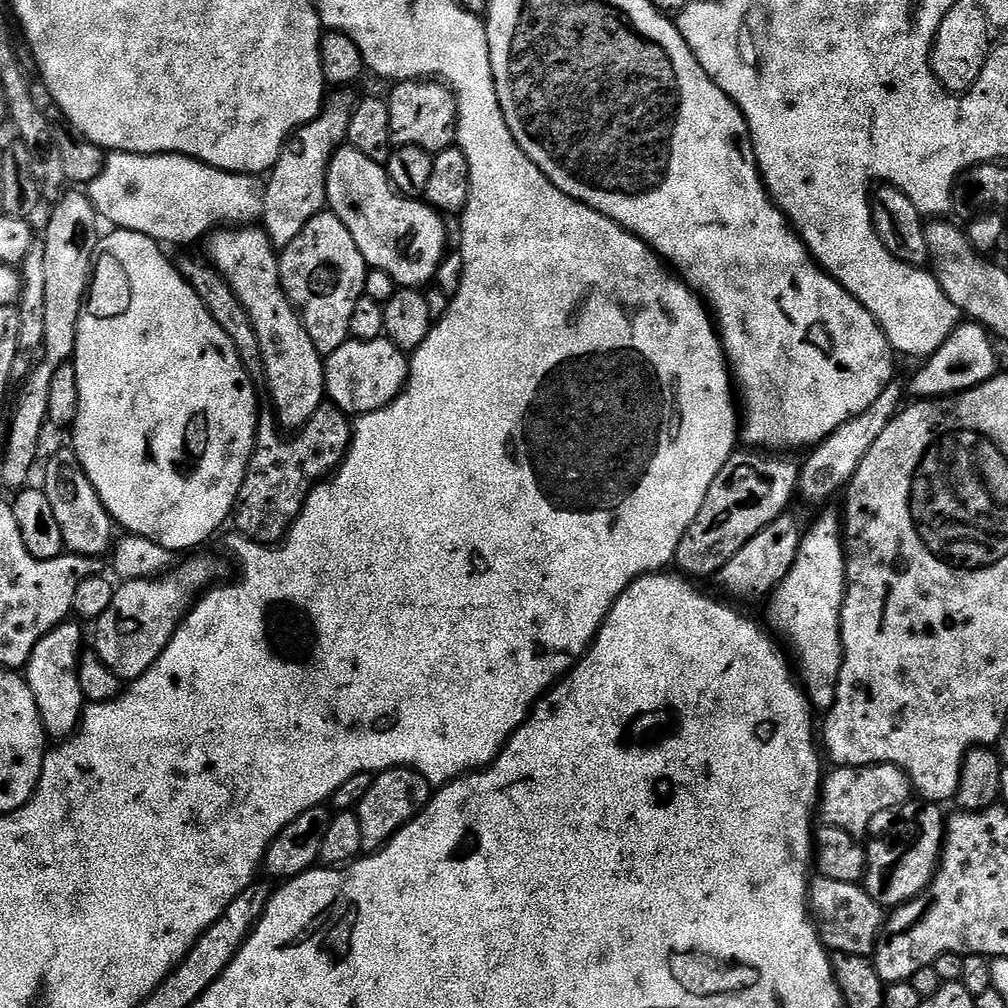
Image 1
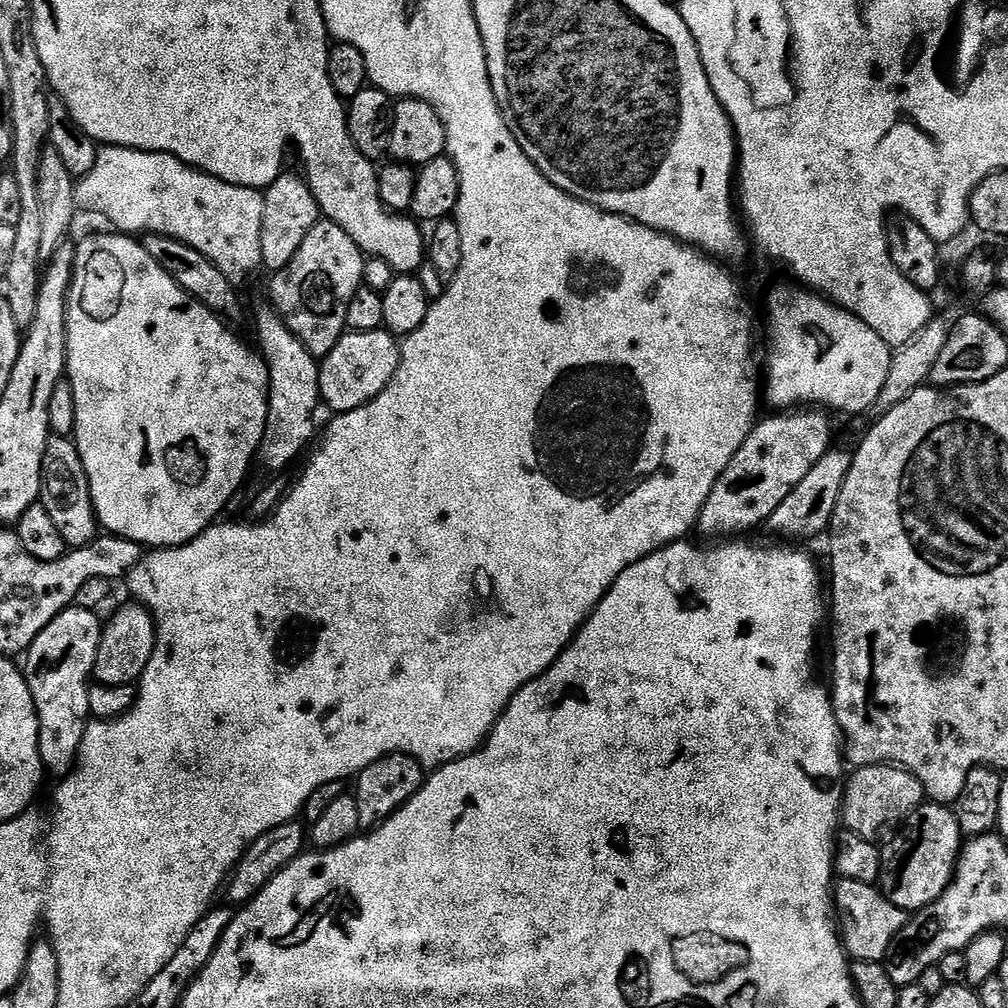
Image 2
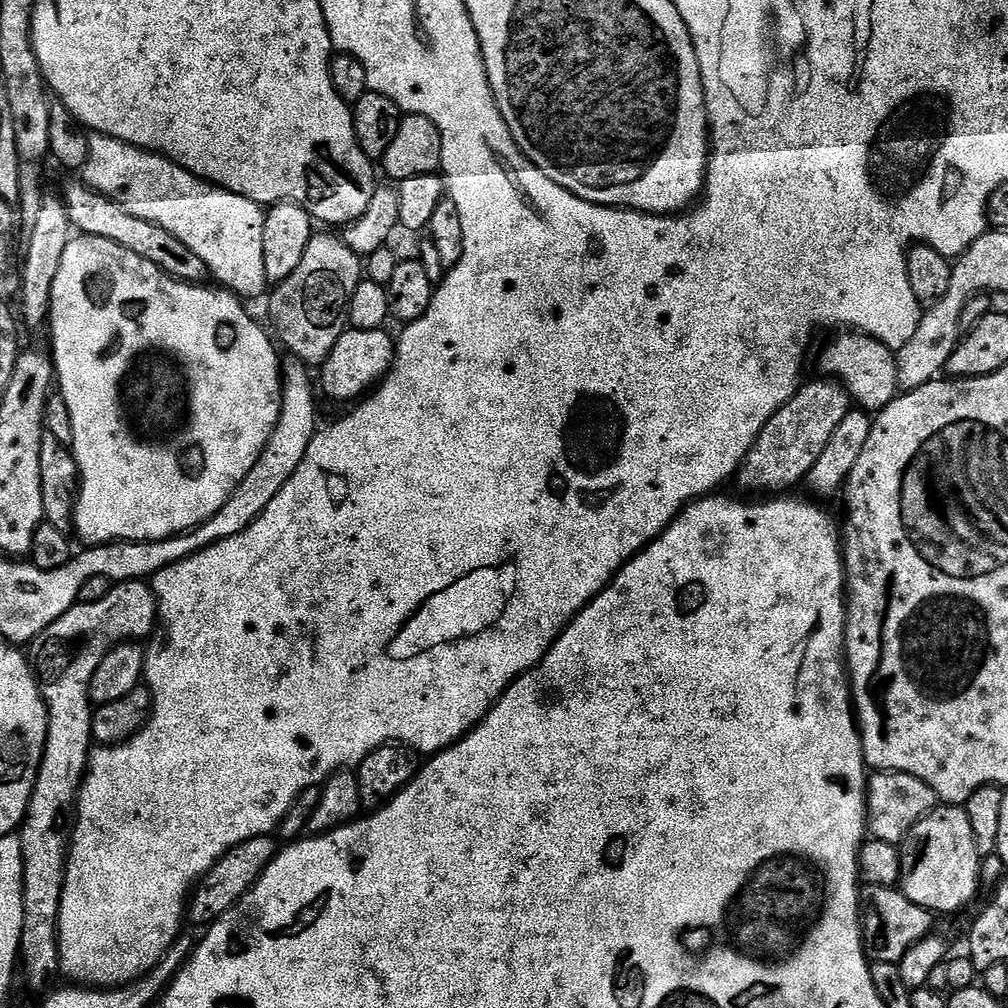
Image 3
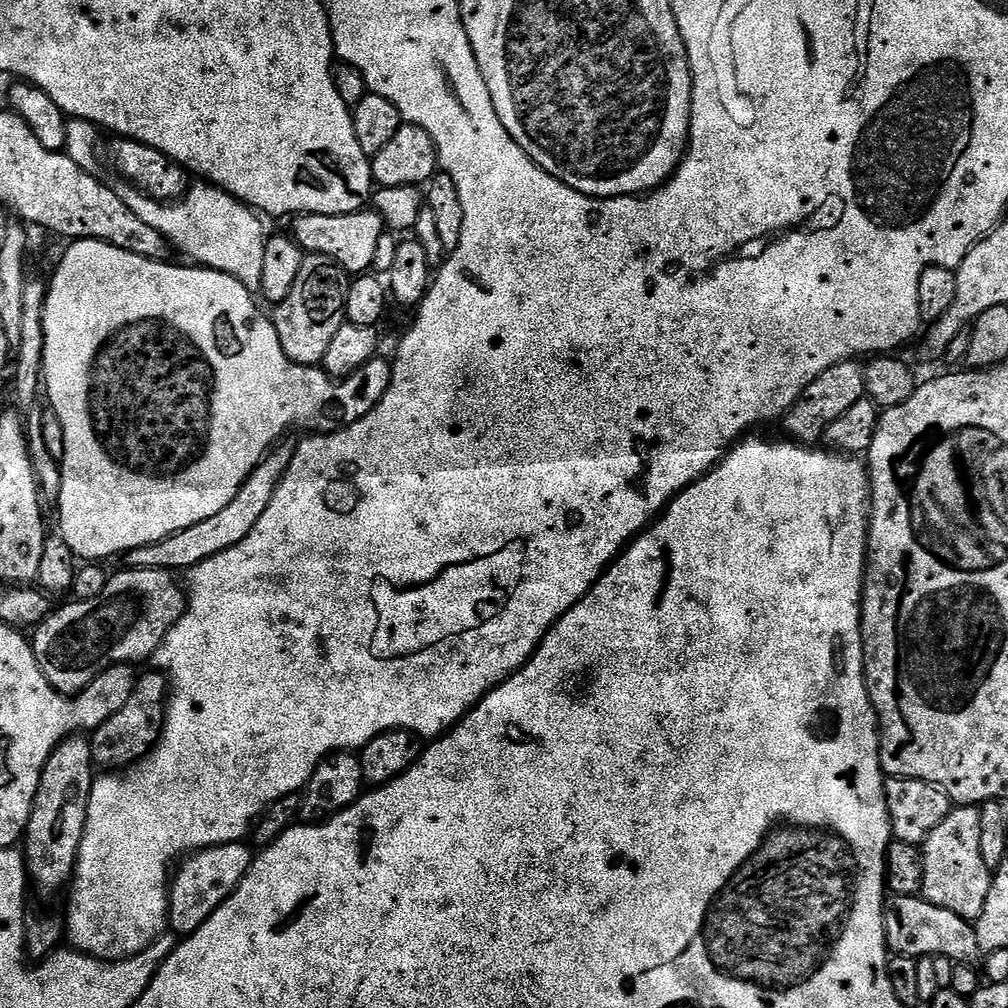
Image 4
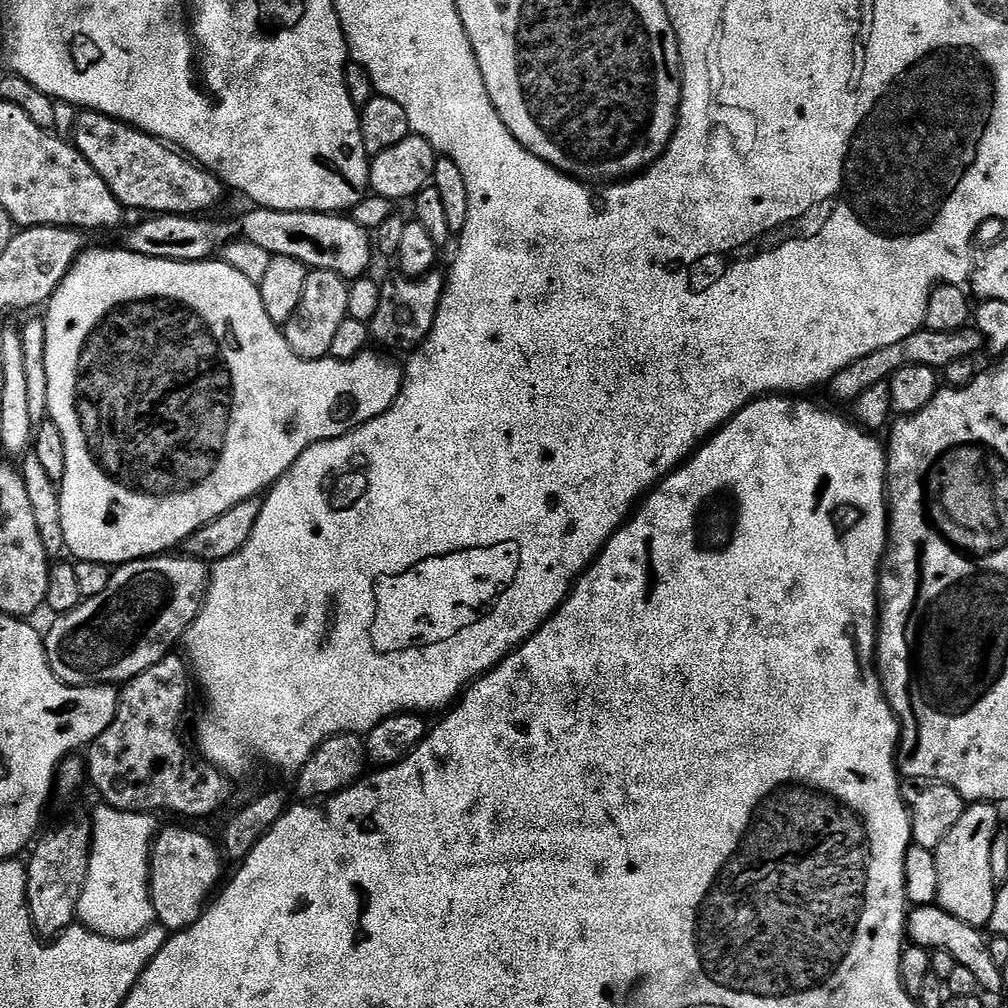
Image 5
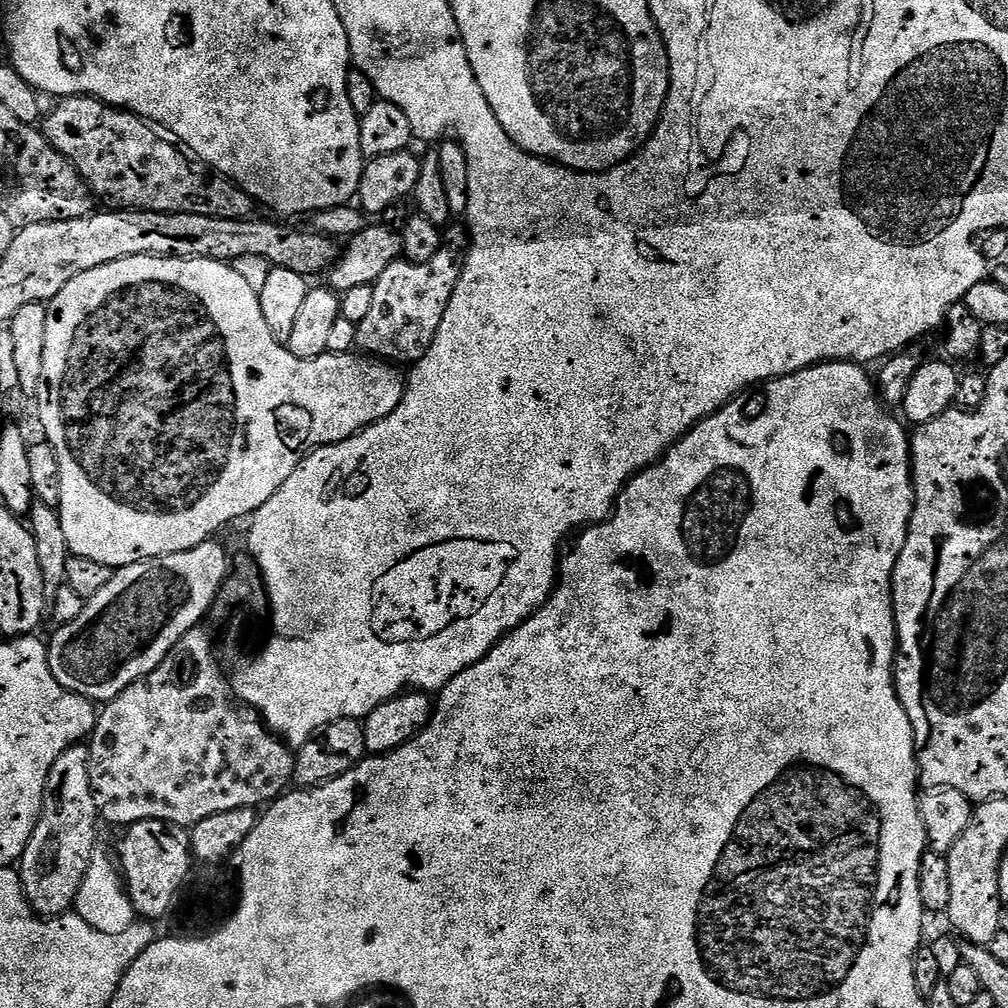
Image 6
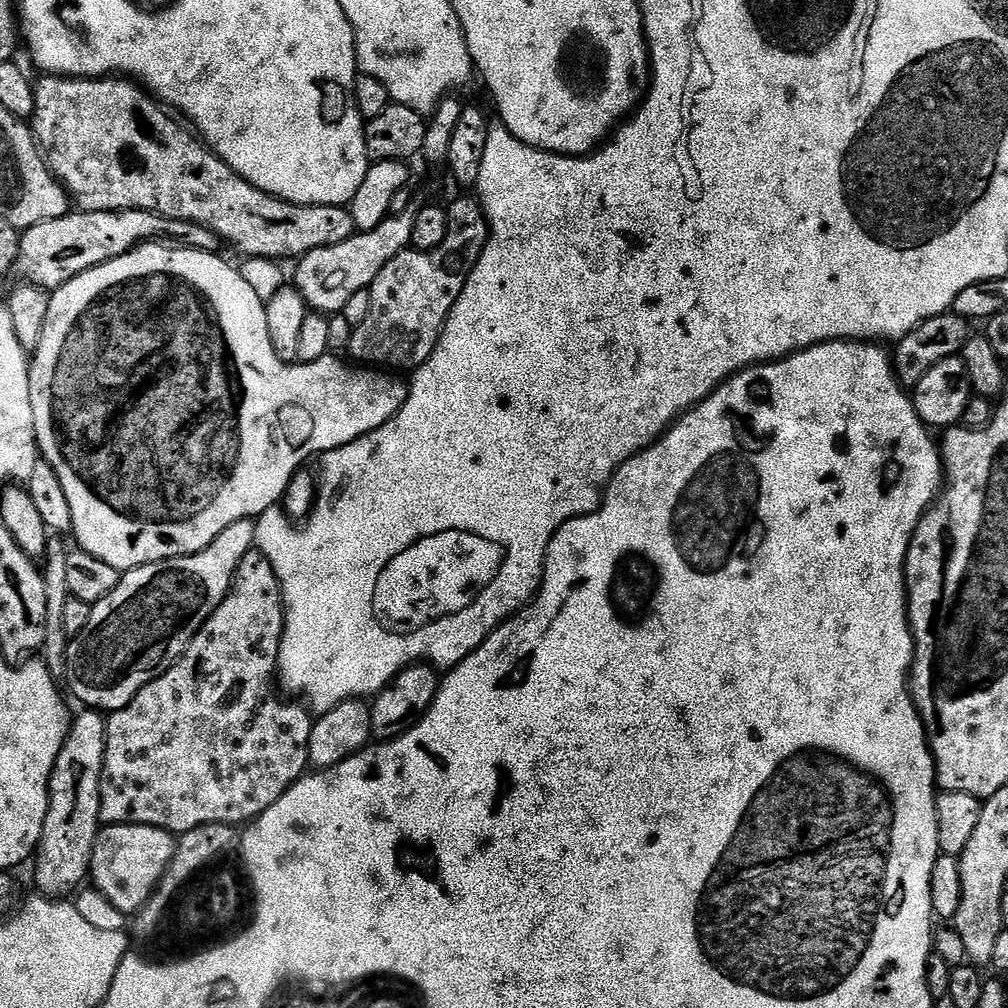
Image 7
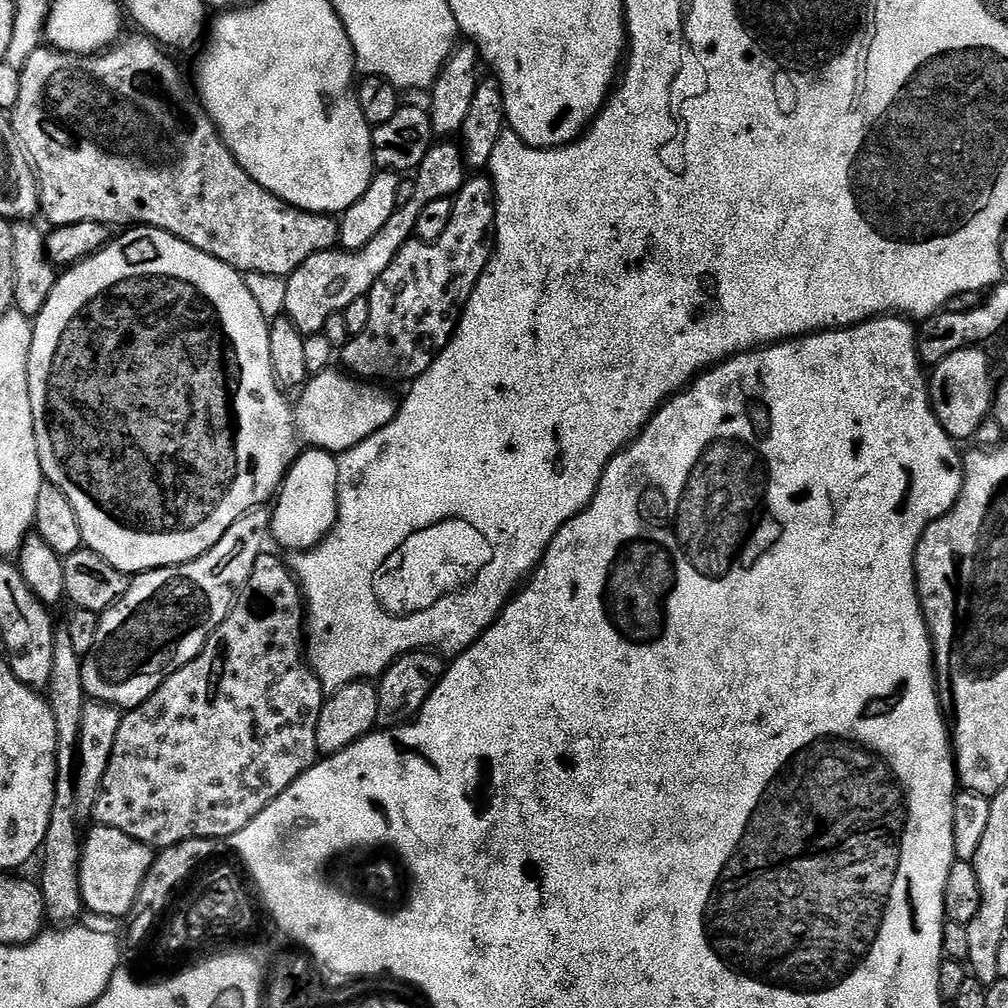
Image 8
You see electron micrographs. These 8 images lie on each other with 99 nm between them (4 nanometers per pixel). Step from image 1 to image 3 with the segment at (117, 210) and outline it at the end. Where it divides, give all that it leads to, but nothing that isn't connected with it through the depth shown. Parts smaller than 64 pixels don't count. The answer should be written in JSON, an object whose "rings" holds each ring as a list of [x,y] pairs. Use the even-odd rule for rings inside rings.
{"rings":[[[99,134],[89,135],[82,175],[89,188],[118,202],[134,218],[154,222],[154,226],[174,234],[206,262],[209,277],[241,301],[256,300],[269,291],[262,250],[266,212],[250,198],[207,184],[164,156]]]}

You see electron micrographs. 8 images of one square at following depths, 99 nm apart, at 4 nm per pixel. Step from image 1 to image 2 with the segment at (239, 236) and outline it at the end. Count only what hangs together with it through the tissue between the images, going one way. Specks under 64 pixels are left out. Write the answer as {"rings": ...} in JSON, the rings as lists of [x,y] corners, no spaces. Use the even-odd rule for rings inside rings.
{"rings":[[[265,306],[256,316],[256,340],[258,351],[268,367],[268,421],[260,443],[258,464],[268,472],[280,472],[283,468],[290,467],[300,455],[303,457],[309,451],[308,443],[316,432],[316,407],[321,407],[322,404],[320,365],[317,357],[312,356],[310,350],[302,346],[302,342],[298,342],[296,335],[285,326],[284,319],[271,307]]]}

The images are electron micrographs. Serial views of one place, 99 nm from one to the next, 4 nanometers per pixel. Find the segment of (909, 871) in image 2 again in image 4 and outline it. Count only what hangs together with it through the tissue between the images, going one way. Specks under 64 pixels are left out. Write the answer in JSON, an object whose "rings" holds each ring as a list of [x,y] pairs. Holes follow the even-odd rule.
{"rings":[[[956,806],[924,839],[922,845],[922,896],[934,906],[942,906],[964,920],[975,922],[982,914],[986,893],[990,890],[992,872],[982,862],[982,818],[979,807]]]}

